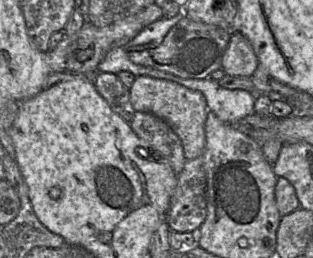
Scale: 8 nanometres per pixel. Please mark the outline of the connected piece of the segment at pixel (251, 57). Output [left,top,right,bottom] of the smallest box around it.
[221,33,258,77]

